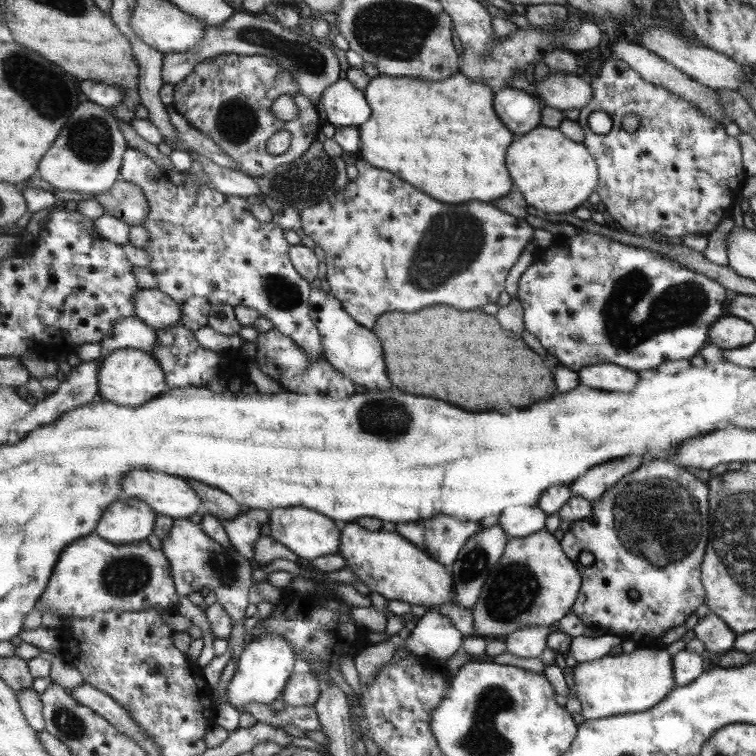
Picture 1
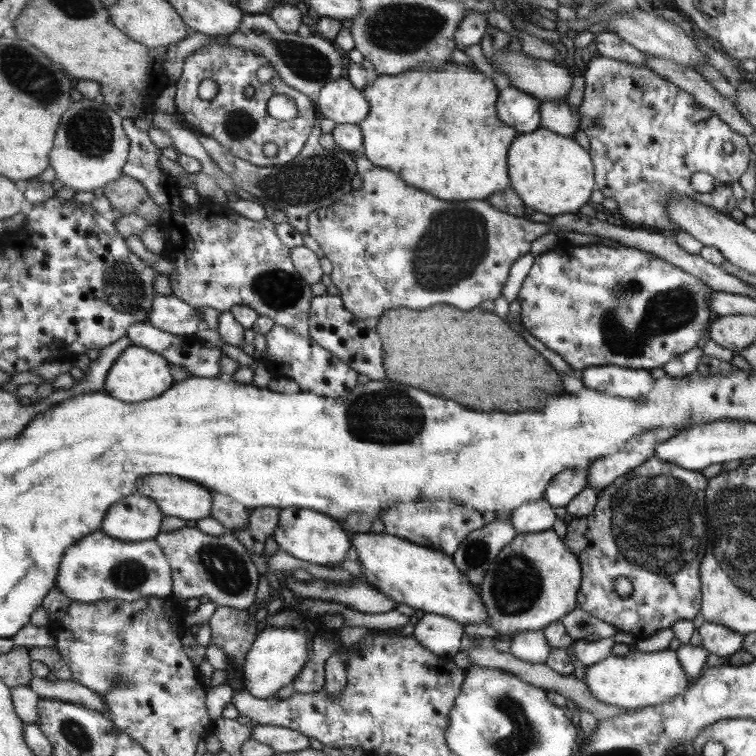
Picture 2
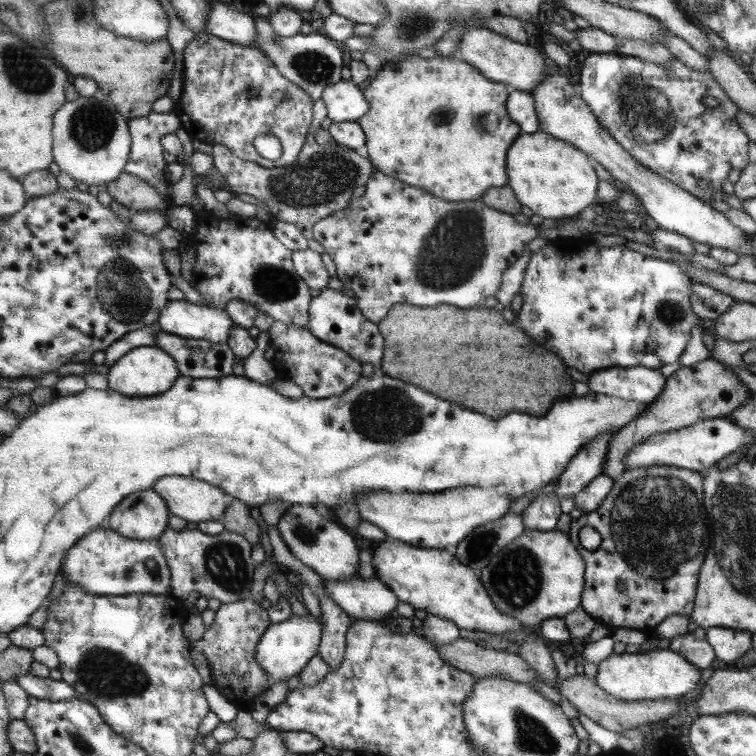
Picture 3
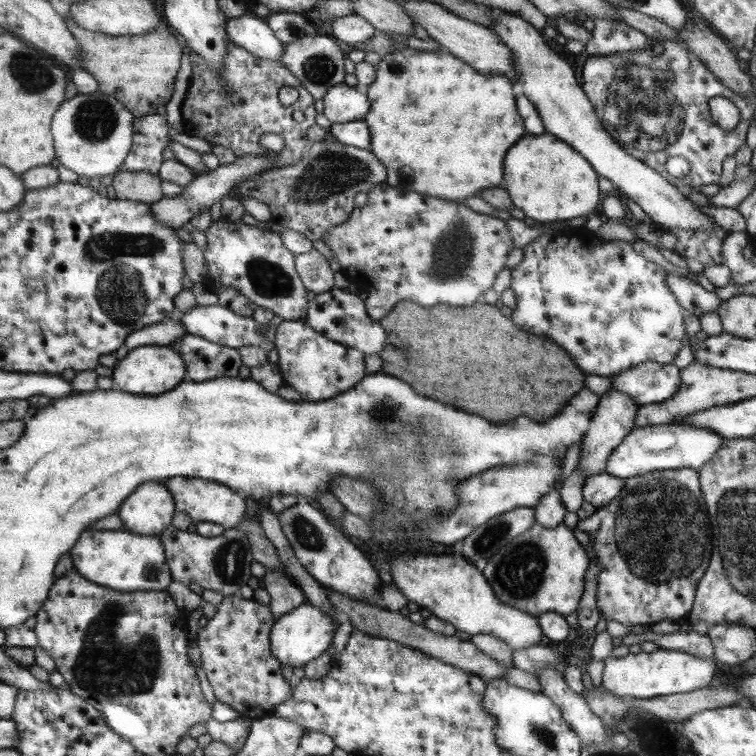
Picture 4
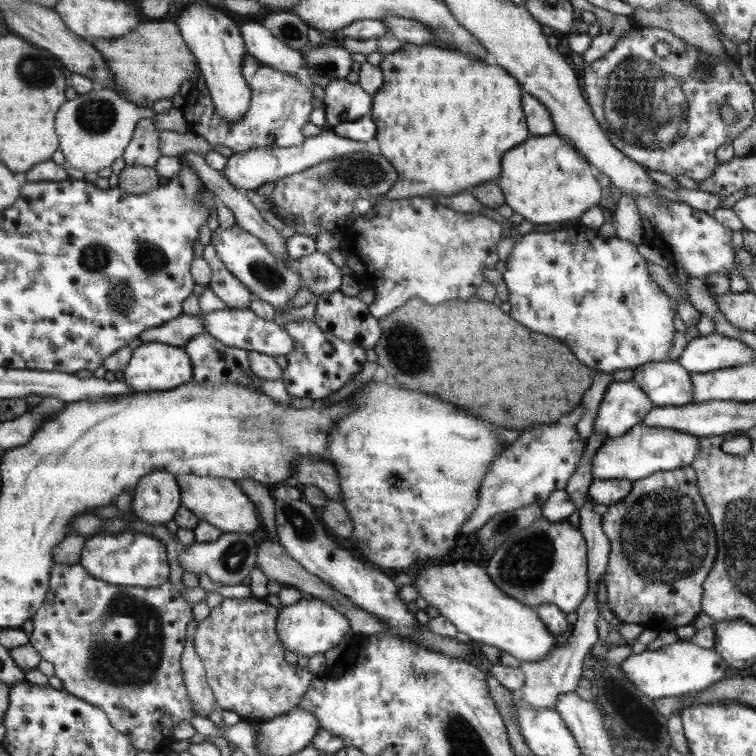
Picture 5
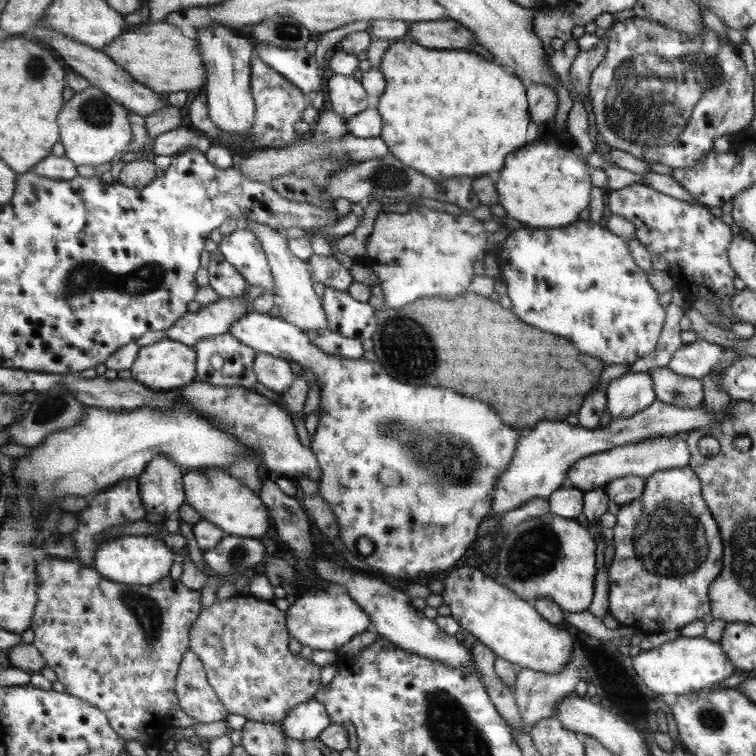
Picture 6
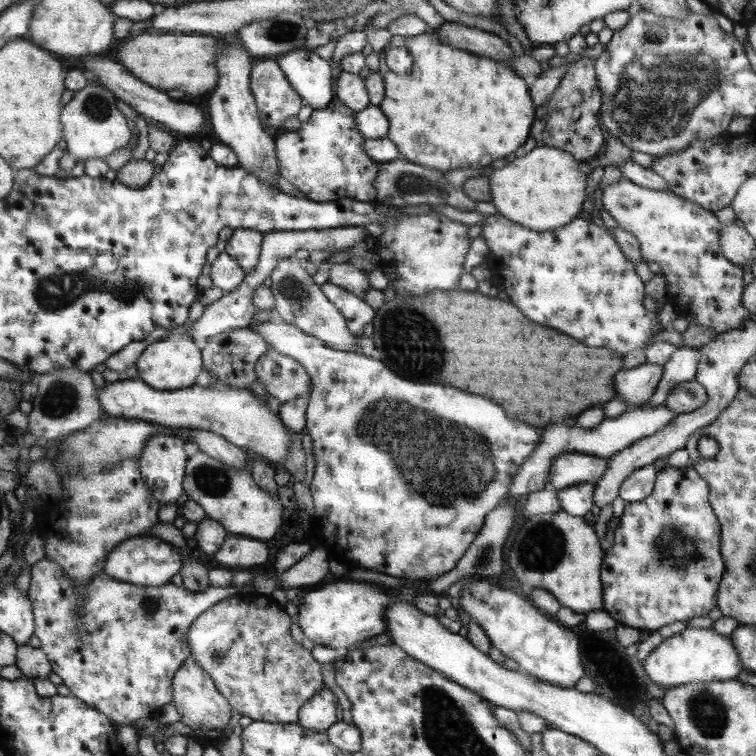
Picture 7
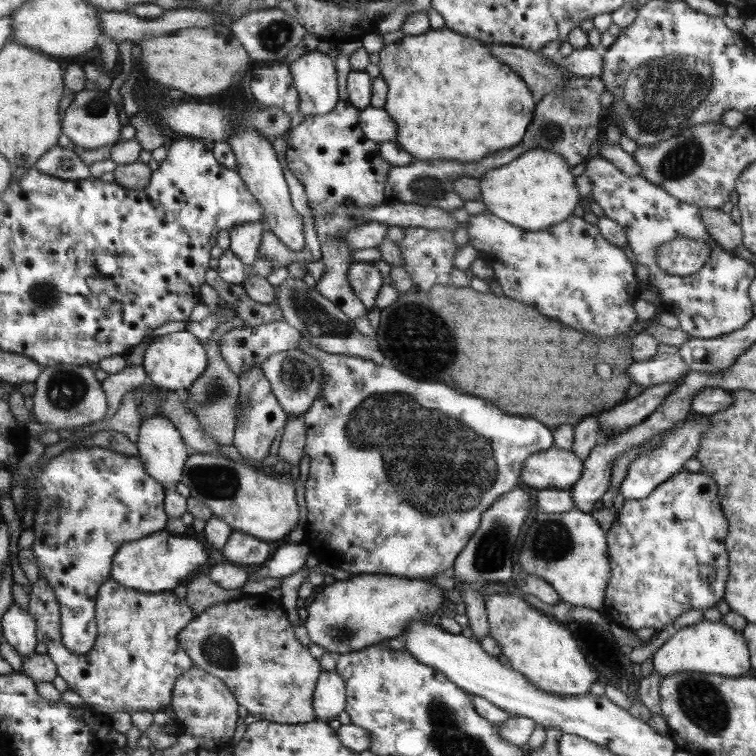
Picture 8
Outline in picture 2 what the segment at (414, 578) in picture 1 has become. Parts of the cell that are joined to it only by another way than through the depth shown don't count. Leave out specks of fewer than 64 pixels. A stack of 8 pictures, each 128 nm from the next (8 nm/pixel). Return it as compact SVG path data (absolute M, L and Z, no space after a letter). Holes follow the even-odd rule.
M353 532L351 544L357 550L357 560L369 586L393 600L405 604L413 611L437 614L461 625L486 625L486 607L478 588L455 567L453 560L439 551L417 546L406 539L393 538L390 534Z

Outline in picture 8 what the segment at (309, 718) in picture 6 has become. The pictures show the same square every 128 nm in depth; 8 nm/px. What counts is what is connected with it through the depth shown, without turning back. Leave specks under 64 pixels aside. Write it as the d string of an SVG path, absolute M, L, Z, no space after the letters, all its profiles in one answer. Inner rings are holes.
M322 671L314 693L314 718L335 723L337 714L346 707L346 683L337 671Z

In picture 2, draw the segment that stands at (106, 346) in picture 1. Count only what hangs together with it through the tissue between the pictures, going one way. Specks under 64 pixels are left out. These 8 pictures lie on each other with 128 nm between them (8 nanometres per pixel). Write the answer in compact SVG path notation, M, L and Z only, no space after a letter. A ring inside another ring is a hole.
M147 321L135 323L123 335L129 337L129 344L146 347L147 350L154 351L156 354L161 355L168 364L187 370L191 377L217 377L220 374L219 360L222 356L220 349L209 348L209 346L203 345L203 342L195 335L191 337L175 336L153 327Z

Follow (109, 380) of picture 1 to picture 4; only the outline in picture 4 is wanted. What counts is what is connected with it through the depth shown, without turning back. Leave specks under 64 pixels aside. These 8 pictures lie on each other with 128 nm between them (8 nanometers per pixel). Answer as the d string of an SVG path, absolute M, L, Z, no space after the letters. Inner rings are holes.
M138 346L128 350L127 355L112 368L113 388L134 395L160 395L174 389L185 380L186 365L177 351L166 346Z

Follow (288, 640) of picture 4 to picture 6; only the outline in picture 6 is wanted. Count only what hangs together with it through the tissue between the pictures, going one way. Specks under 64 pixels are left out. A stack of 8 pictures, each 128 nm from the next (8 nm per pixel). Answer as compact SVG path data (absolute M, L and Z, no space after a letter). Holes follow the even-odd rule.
M326 592L297 596L286 614L286 630L292 639L311 650L337 651L355 635L367 630L369 615L347 594L329 596Z

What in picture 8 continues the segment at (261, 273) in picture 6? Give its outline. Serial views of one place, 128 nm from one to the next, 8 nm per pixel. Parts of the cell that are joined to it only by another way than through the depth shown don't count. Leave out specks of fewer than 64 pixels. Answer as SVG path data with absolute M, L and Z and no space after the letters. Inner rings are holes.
M243 224L229 229L231 251L246 267L253 265L259 258L259 248L262 246L262 234L265 228L262 224Z

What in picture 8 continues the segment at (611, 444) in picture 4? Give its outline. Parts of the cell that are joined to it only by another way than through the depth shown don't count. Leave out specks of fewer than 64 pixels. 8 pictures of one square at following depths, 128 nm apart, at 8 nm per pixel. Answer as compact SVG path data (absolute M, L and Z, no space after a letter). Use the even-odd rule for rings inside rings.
M655 354L645 362L634 362L626 369L627 375L633 384L639 385L642 390L647 387L681 380L686 373L685 363L681 356L675 354Z

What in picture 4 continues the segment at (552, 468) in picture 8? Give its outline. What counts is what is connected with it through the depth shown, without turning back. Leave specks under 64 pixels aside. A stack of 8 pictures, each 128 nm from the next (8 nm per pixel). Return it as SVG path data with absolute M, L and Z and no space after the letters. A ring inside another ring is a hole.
M669 423L633 427L621 444L613 448L611 455L607 457L605 473L615 478L626 479L653 470L699 470L707 461L712 460L722 441L723 436L715 434L713 430L689 424Z

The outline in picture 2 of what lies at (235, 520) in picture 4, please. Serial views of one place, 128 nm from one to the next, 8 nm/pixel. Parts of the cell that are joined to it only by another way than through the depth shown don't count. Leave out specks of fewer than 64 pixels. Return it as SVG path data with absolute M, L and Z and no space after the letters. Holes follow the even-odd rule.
M161 474L139 478L135 492L158 503L162 515L184 521L209 517L213 504L213 493L206 487Z

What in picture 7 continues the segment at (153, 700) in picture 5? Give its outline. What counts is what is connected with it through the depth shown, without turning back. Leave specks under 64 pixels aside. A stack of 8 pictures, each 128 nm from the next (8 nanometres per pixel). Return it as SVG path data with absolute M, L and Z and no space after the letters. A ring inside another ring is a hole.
M53 559L39 560L30 567L31 581L29 590L26 593L30 602L33 603L34 608L34 622L35 622L35 636L39 641L39 649L43 651L46 659L49 661L51 671L56 674L63 684L69 689L69 694L75 696L77 699L81 699L87 707L92 710L102 712L113 723L115 730L118 730L120 726L131 726L131 722L143 718L143 716L149 716L153 710L161 708L165 704L173 702L173 678L174 674L179 668L181 668L183 662L190 654L189 642L187 642L186 635L189 633L189 627L194 621L201 616L203 612L211 609L216 603L221 600L233 597L238 594L242 588L229 588L229 587L210 587L202 592L189 592L183 586L177 588L172 583L166 583L162 586L136 586L123 581L112 579L103 573L97 574L93 577L90 584L86 587L85 591L81 591L78 584L75 584L73 580L69 580L66 575L62 574L61 568L57 563L53 562Z

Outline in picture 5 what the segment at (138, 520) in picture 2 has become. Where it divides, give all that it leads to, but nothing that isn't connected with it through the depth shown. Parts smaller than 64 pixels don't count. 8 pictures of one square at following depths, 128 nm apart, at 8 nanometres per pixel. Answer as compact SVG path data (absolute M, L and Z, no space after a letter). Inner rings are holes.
M167 471L146 474L133 492L131 512L148 525L165 525L174 518L181 502L175 476Z

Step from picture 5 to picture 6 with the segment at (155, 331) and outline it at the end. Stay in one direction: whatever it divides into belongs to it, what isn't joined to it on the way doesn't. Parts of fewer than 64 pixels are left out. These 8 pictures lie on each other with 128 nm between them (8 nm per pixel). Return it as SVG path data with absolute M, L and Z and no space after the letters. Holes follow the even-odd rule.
M245 292L235 298L218 298L197 312L185 313L169 329L163 330L165 337L193 348L193 344L201 338L227 333L229 326L248 312L244 298Z

